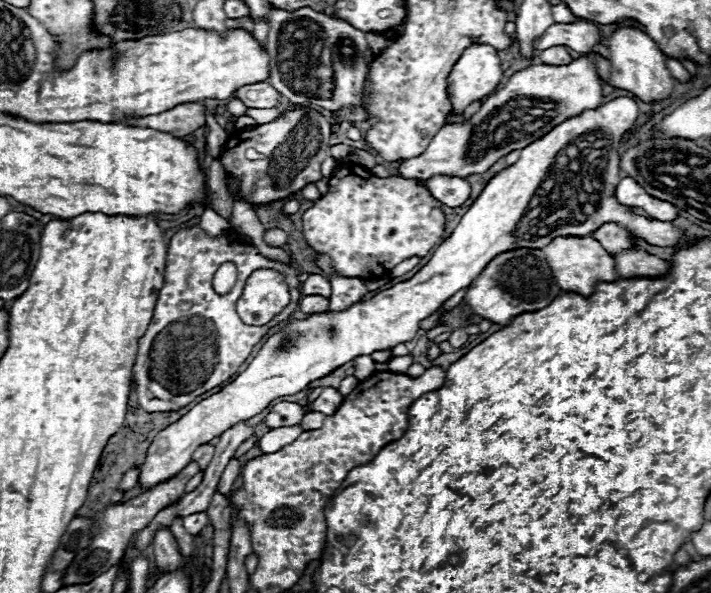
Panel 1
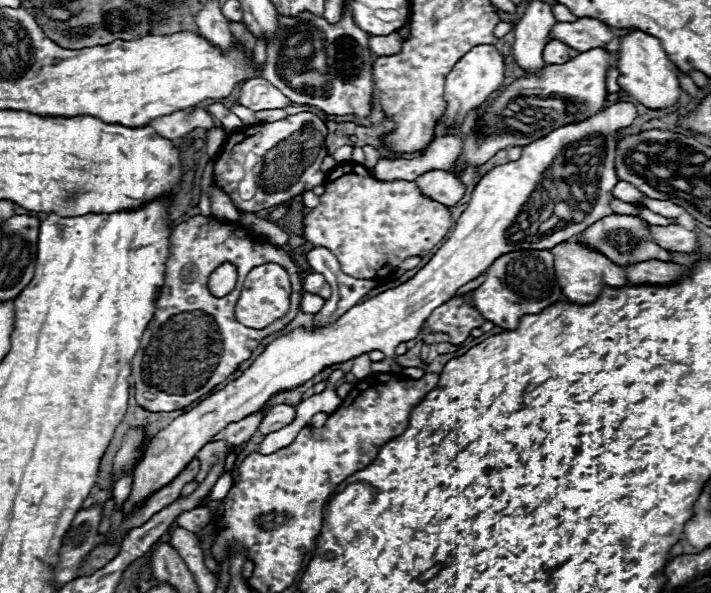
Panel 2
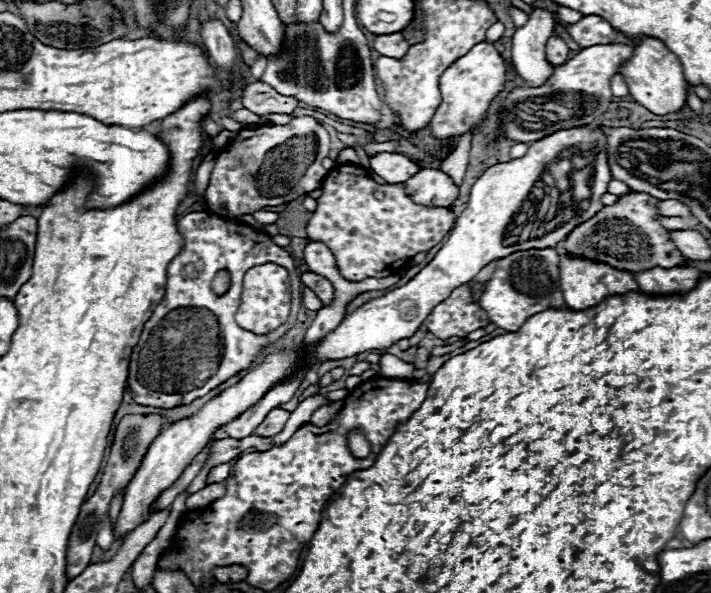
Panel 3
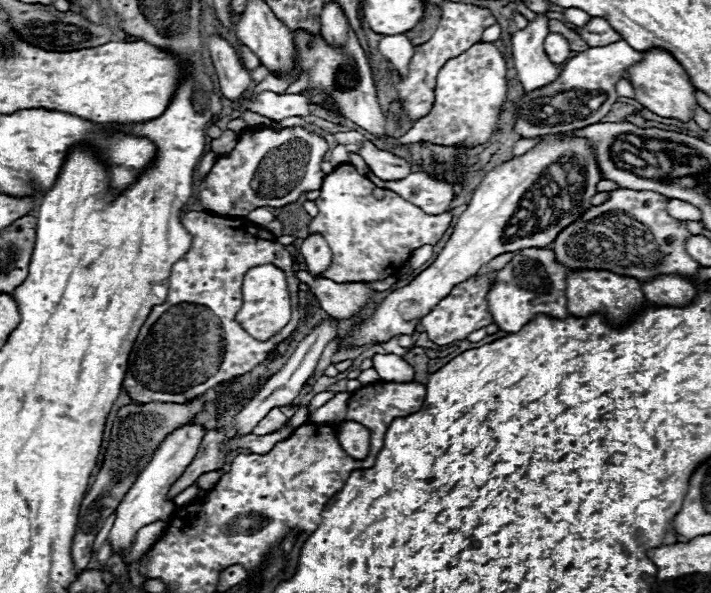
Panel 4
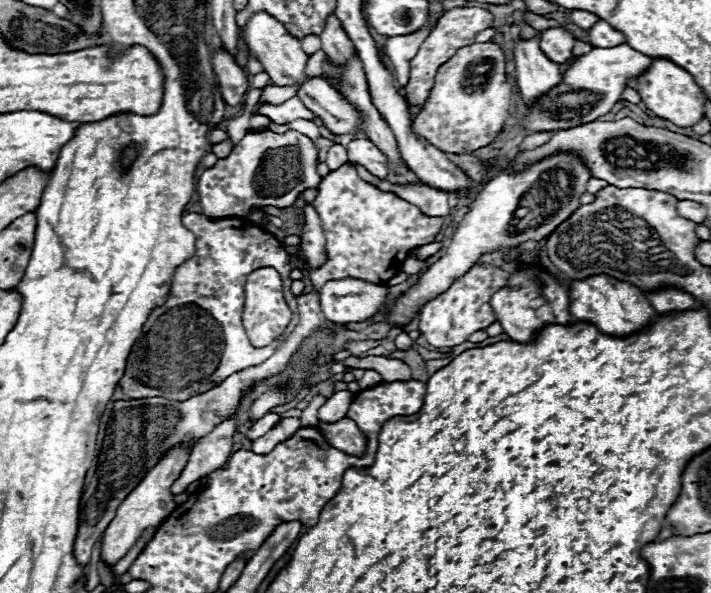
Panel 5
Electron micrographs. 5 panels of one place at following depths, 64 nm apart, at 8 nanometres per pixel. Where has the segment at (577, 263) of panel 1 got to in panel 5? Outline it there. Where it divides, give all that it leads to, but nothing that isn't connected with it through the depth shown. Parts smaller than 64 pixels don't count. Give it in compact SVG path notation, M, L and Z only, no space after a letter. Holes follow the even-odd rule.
M588 276L586 280L572 280L568 298L574 318L594 322L600 332L610 336L628 336L632 332L638 332L646 328L656 314L642 290L638 290L630 282L622 282L612 276Z

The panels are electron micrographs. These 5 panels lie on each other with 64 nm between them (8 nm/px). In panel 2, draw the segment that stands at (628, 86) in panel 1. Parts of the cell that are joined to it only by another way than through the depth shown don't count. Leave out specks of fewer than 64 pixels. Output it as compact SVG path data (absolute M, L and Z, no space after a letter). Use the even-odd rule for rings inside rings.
M634 30L620 36L618 50L616 50L616 70L620 72L618 86L646 108L658 108L658 110L668 108L680 96L680 82L676 78L674 62L662 50L660 40L648 36L646 32Z

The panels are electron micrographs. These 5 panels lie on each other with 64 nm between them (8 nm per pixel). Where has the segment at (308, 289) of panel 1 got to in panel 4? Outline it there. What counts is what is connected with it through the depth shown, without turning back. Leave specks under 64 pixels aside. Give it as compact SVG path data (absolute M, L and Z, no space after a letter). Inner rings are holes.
M306 270L296 272L298 280L308 284L320 304L320 308L342 320L342 318L352 318L356 316L360 310L366 308L366 304L370 302L370 294L374 292L372 288L368 288L364 282L346 282L346 284L338 284L334 280L322 278L322 276L314 276Z

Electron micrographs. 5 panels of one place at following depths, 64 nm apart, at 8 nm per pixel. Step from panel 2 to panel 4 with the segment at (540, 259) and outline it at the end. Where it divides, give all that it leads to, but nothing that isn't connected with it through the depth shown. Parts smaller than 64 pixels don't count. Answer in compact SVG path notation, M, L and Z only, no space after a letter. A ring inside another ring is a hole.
M526 248L516 254L502 270L494 274L494 284L486 296L486 304L490 308L494 324L498 324L498 328L504 332L514 334L540 312L554 318L568 316L564 274L564 266L556 262L556 256L550 248Z

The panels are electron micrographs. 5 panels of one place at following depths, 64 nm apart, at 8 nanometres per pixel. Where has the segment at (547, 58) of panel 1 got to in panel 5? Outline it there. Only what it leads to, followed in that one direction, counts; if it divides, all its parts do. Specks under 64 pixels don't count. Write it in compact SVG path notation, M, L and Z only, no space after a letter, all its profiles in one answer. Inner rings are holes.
M548 28L542 32L540 48L556 64L564 64L572 58L574 36L566 28Z

